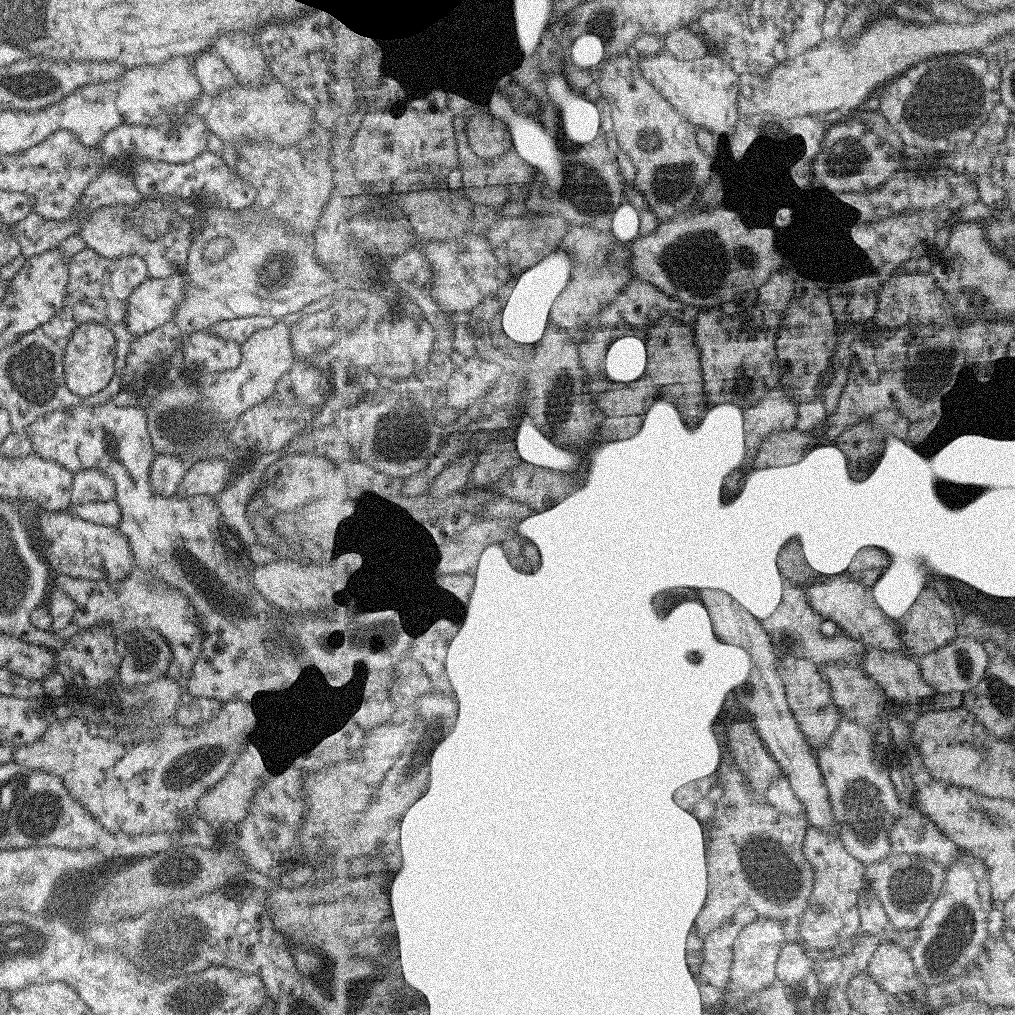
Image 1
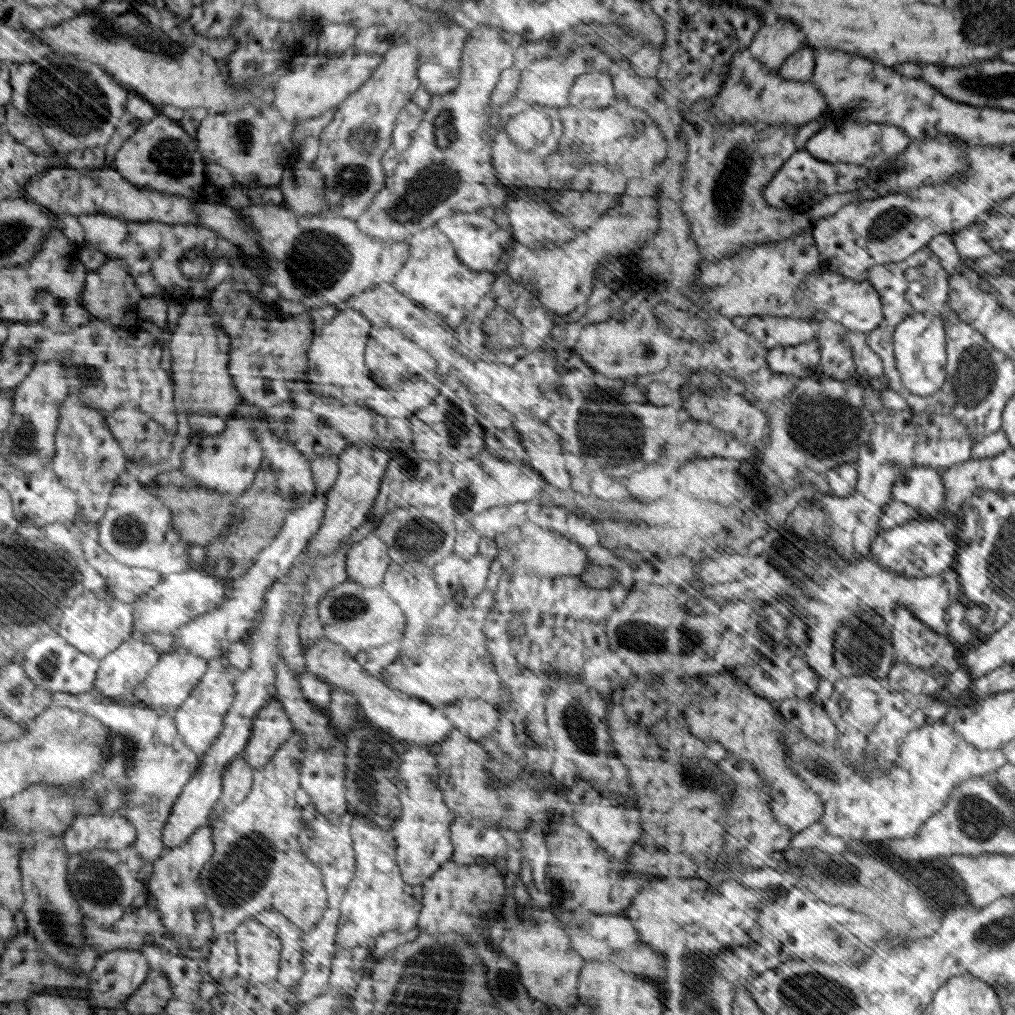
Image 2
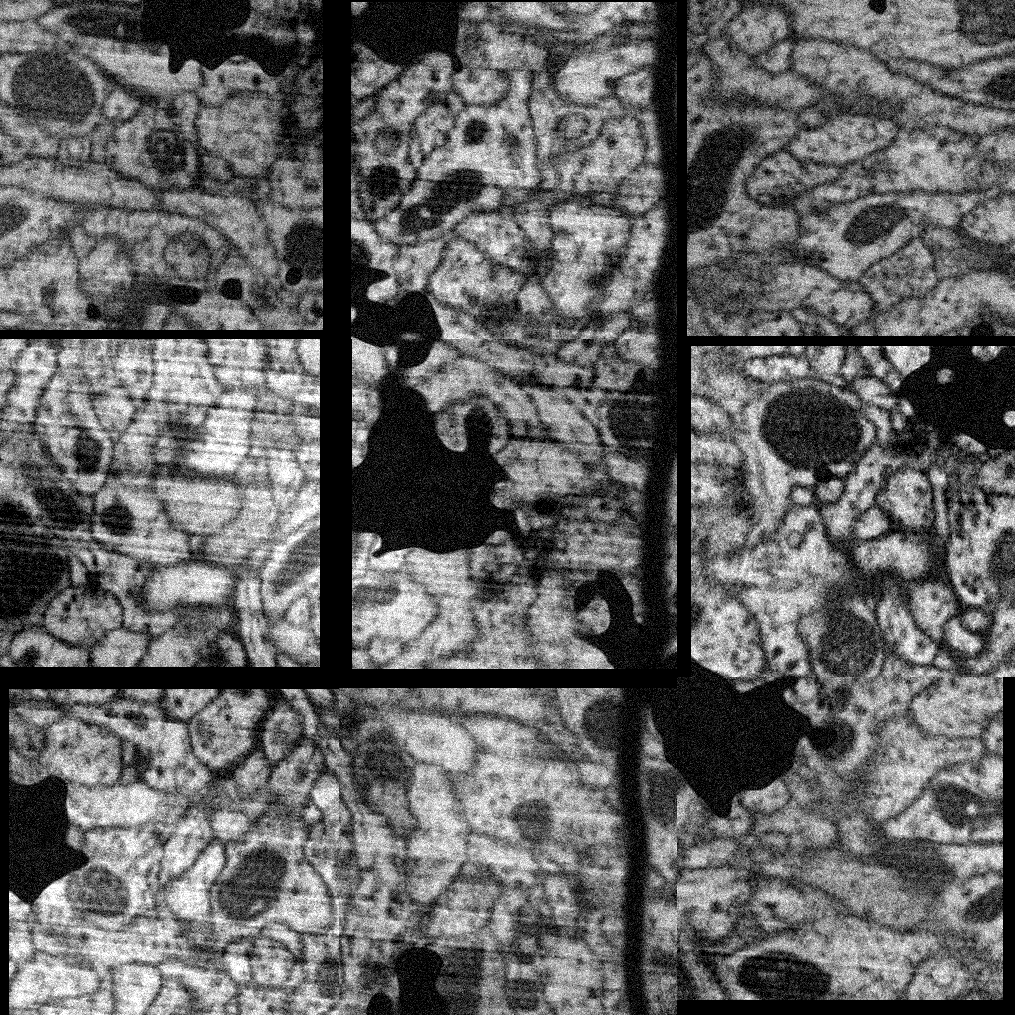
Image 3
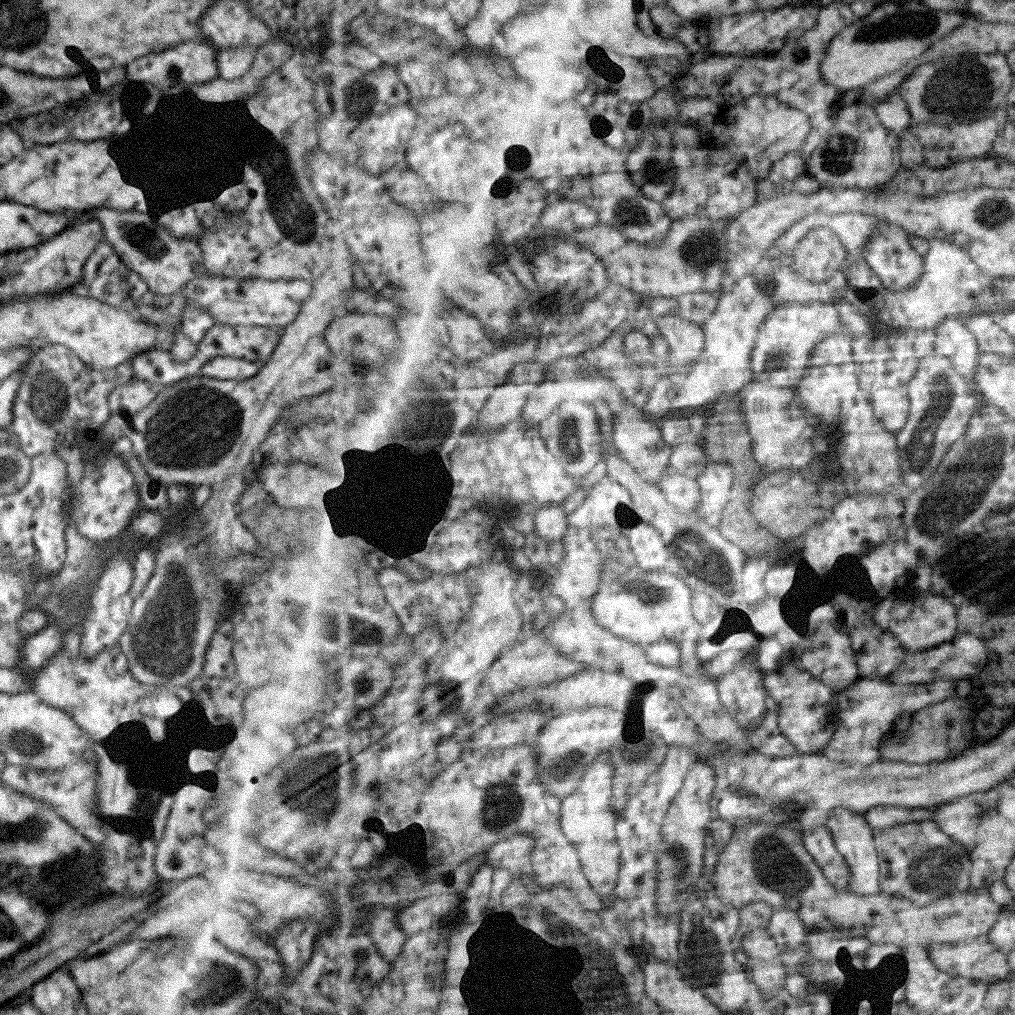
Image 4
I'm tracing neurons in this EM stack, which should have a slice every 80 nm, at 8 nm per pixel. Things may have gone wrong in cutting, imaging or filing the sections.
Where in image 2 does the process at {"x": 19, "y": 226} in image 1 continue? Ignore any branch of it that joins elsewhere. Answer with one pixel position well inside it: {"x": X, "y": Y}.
{"x": 970, "y": 244}

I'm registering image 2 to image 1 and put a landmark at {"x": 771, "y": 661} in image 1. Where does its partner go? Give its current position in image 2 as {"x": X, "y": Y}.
{"x": 243, "y": 661}

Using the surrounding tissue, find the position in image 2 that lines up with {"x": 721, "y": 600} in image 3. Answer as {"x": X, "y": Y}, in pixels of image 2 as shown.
{"x": 741, "y": 594}

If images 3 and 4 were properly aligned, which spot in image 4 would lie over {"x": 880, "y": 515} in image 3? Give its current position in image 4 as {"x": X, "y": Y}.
{"x": 125, "y": 516}

